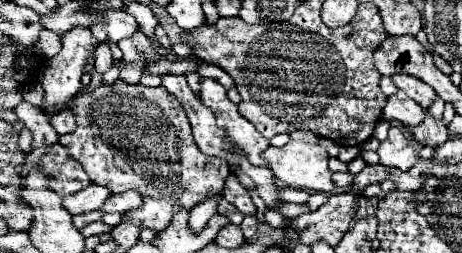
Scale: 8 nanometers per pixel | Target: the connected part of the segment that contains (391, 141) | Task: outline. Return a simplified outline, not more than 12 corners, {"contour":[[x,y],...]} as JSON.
{"contour":[[390,127],[376,153],[382,165],[408,171],[424,145],[410,129]]}

